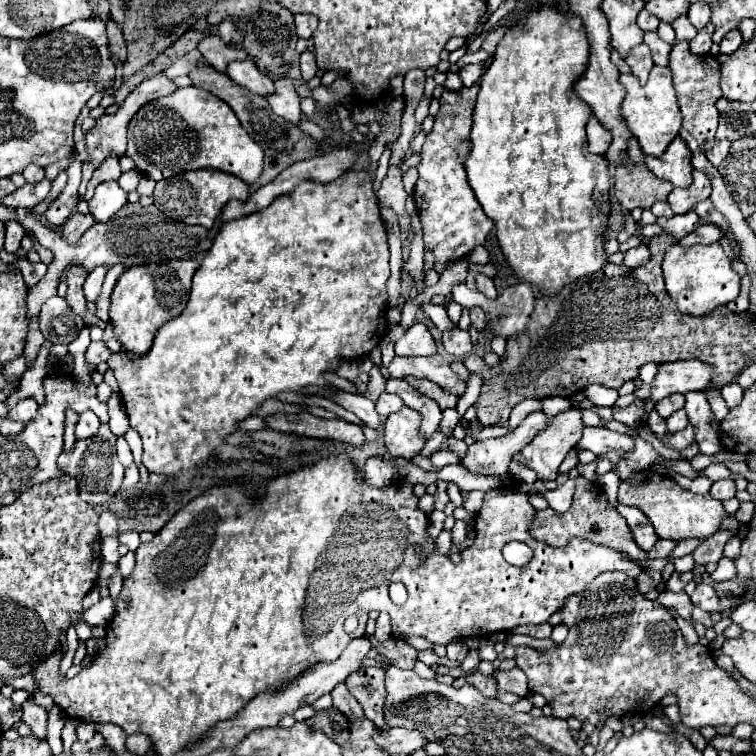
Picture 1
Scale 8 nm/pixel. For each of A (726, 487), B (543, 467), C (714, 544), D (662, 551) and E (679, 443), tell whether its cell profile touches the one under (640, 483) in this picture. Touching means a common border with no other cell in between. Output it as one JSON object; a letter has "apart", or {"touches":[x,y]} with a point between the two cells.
{"A":{"touches":[715,498]},"B":"apart","C":{"touches":[711,535]},"D":{"touches":[668,539]},"E":"apart"}

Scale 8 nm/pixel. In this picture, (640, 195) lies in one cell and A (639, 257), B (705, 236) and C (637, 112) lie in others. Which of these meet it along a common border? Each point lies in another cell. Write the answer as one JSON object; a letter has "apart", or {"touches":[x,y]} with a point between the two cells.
{"A":"apart","B":"apart","C":{"touches":[639,144]}}

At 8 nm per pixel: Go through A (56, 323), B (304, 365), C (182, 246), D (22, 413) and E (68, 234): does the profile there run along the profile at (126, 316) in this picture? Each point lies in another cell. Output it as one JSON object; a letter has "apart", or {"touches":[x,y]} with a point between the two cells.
{"A":"apart","B":{"touches":[174,317]},"C":{"touches":[163,262]},"D":"apart","E":"apart"}

